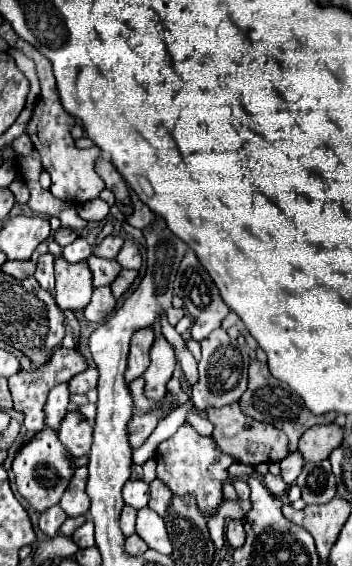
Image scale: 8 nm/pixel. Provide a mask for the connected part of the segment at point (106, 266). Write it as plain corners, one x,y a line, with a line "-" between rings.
91,255
87,259
91,271
93,271
93,285
95,287
103,287
103,285
111,285
115,281
115,277
121,271
121,265
115,259
101,259
97,255

